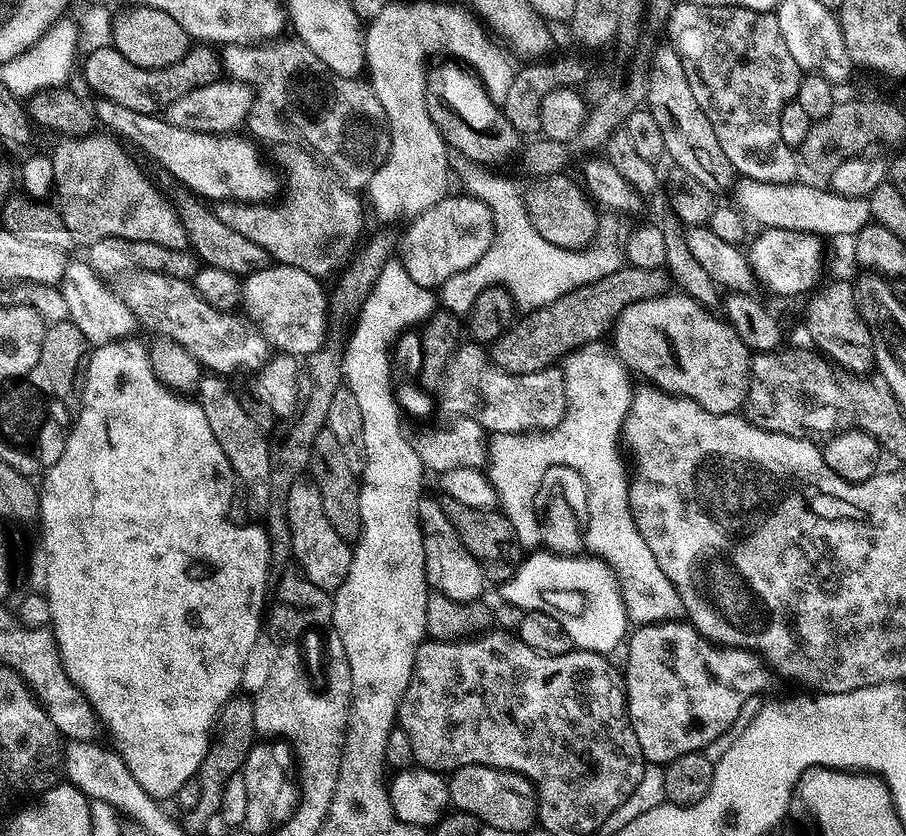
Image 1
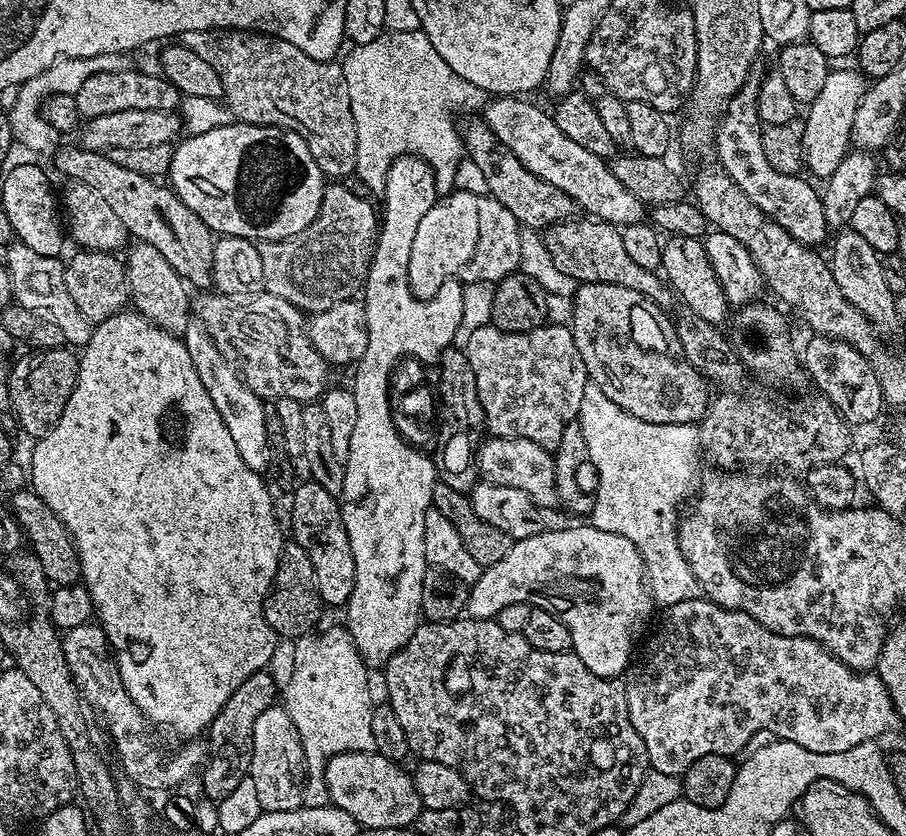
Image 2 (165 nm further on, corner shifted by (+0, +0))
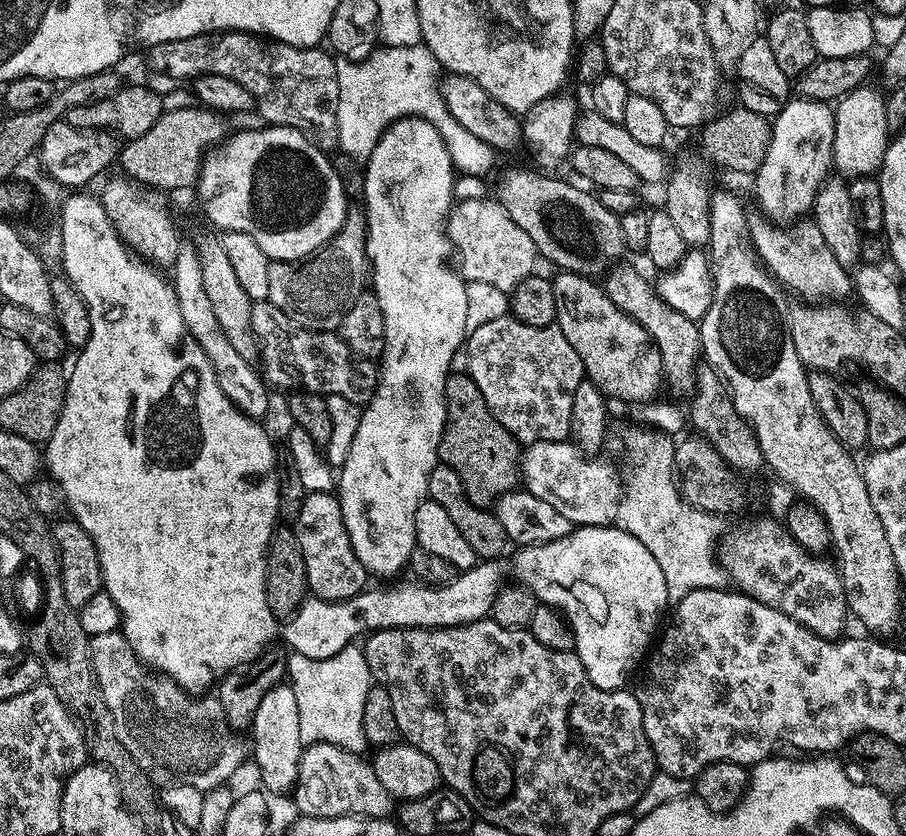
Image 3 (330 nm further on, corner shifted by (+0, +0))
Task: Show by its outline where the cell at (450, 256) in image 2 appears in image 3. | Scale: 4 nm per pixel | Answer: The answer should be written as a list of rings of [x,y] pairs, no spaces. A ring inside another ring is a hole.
[[[499,199],[464,200],[461,204],[459,201],[450,224],[450,239],[455,249],[460,250],[463,275],[469,281],[476,280],[472,282],[497,293],[515,292],[537,271],[538,253],[530,234],[526,234],[526,230],[522,230],[510,214],[506,214]]]

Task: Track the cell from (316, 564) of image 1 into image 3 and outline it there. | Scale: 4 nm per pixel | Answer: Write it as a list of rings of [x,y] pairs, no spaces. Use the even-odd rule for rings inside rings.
[[[309,492],[303,497],[294,531],[305,559],[306,578],[313,597],[321,600],[349,600],[365,591],[370,573],[356,557],[346,528],[342,506],[332,492]]]

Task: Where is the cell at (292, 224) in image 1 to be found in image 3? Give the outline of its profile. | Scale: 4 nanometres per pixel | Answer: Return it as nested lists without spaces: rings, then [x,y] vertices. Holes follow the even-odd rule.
[[[352,214],[335,239],[307,260],[272,263],[268,299],[292,319],[297,329],[335,333],[354,302],[365,292],[369,276],[366,224]]]

